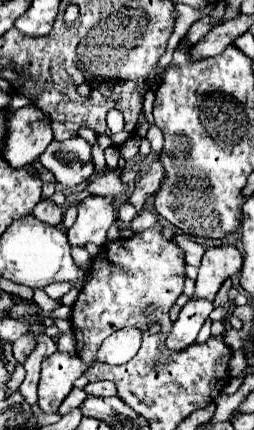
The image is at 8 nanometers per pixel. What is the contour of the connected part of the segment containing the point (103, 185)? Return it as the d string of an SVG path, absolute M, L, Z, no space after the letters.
M111 170L111 172L103 172L103 174L97 174L93 178L93 182L87 184L85 188L89 194L103 194L103 196L129 196L129 186L125 186L121 180L119 180L119 170Z

